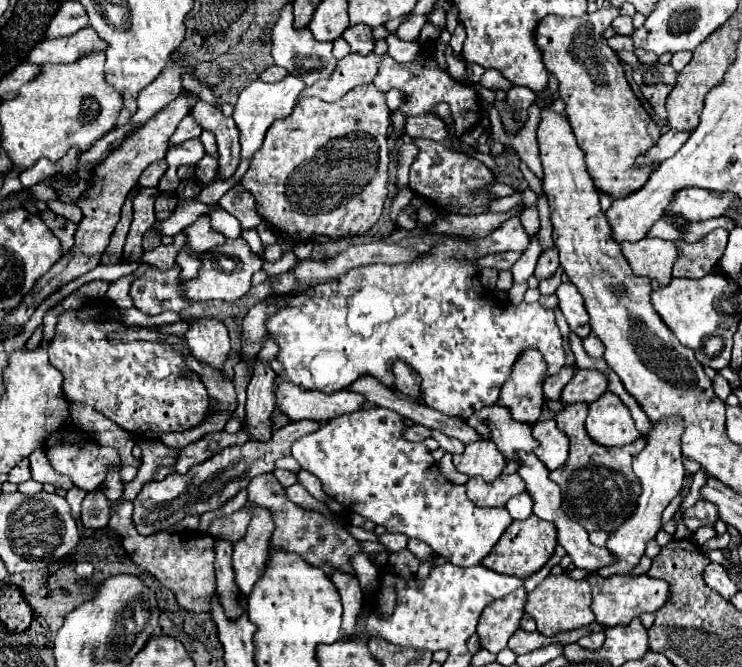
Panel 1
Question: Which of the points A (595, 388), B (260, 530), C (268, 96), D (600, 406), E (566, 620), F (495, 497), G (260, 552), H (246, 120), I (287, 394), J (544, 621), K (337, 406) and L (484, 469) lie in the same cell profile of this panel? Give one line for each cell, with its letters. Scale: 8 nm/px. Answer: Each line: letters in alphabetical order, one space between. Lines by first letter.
A
B G
C H
D
E J
F
I K
L

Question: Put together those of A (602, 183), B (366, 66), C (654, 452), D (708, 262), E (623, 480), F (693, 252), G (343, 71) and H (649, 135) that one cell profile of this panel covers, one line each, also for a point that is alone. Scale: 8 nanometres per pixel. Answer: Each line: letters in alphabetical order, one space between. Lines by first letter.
A H
B G
C
D F
E

